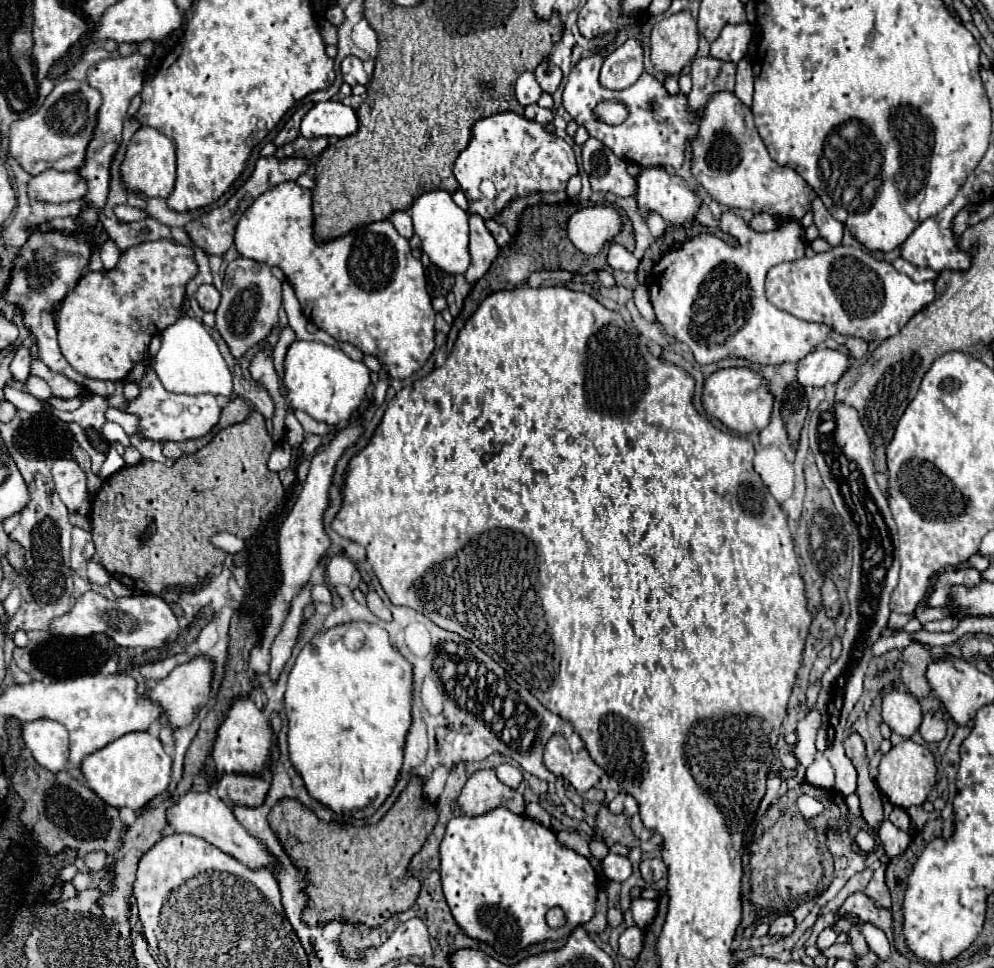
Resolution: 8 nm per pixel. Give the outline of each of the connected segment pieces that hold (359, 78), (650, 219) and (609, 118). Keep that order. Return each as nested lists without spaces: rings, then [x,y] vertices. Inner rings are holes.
[[[357,57],[343,59],[341,73],[343,73],[345,83],[349,83],[351,87],[355,87],[355,85],[367,85],[367,81],[369,81],[367,73],[363,71],[363,63]]]
[[[649,211],[647,213],[647,225],[649,225],[649,231],[651,231],[651,235],[655,237],[655,239],[659,239],[663,233],[665,233],[665,221],[657,215],[657,213],[653,213],[653,211]]]
[[[603,101],[599,103],[599,107],[595,107],[595,119],[599,119],[601,123],[610,125],[619,125],[627,119],[629,111],[623,103]]]

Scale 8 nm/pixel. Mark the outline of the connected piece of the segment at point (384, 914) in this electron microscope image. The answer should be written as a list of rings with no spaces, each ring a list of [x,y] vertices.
[[[413,775],[395,805],[377,825],[341,825],[317,819],[297,799],[279,801],[269,813],[269,823],[281,845],[297,867],[307,869],[309,909],[303,911],[307,925],[329,923],[335,919],[377,927],[391,915],[413,907],[421,883],[407,867],[411,857],[423,847],[439,819],[435,803],[423,797],[423,779]]]

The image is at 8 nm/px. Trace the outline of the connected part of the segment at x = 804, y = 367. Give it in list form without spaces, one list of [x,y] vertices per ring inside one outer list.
[[[815,349],[799,361],[797,381],[803,387],[837,383],[849,369],[849,355],[835,349]]]

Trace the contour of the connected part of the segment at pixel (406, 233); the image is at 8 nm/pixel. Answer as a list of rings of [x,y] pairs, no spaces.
[[[395,211],[389,221],[393,223],[393,227],[397,229],[397,233],[405,239],[411,239],[413,237],[413,225],[411,225],[411,217],[407,211]]]

